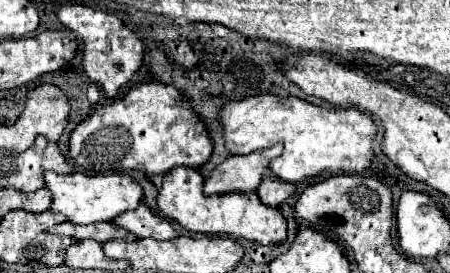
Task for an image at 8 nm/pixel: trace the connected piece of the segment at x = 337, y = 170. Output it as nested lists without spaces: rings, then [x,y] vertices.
[[[259,94],[245,98],[241,102],[229,102],[225,108],[221,108],[221,124],[225,128],[225,146],[233,154],[249,154],[257,148],[271,148],[277,142],[285,144],[283,156],[275,158],[271,162],[271,172],[281,176],[281,180],[289,180],[293,184],[305,182],[307,178],[319,176],[319,174],[361,174],[371,166],[373,160],[373,138],[377,134],[377,126],[371,120],[369,114],[359,112],[355,108],[323,108],[309,104],[301,98],[279,98],[273,94]]]

